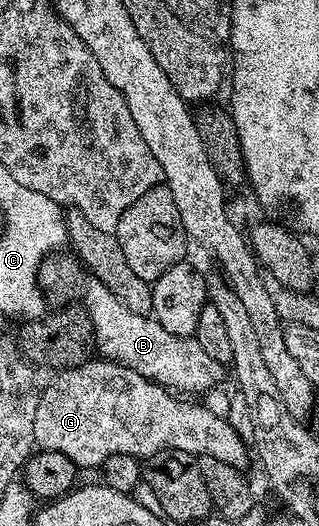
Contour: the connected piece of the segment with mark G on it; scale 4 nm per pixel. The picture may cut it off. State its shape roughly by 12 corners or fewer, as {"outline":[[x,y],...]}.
{"outline":[[88,358],[39,393],[35,447],[99,469],[169,448],[247,469],[227,418]]}

